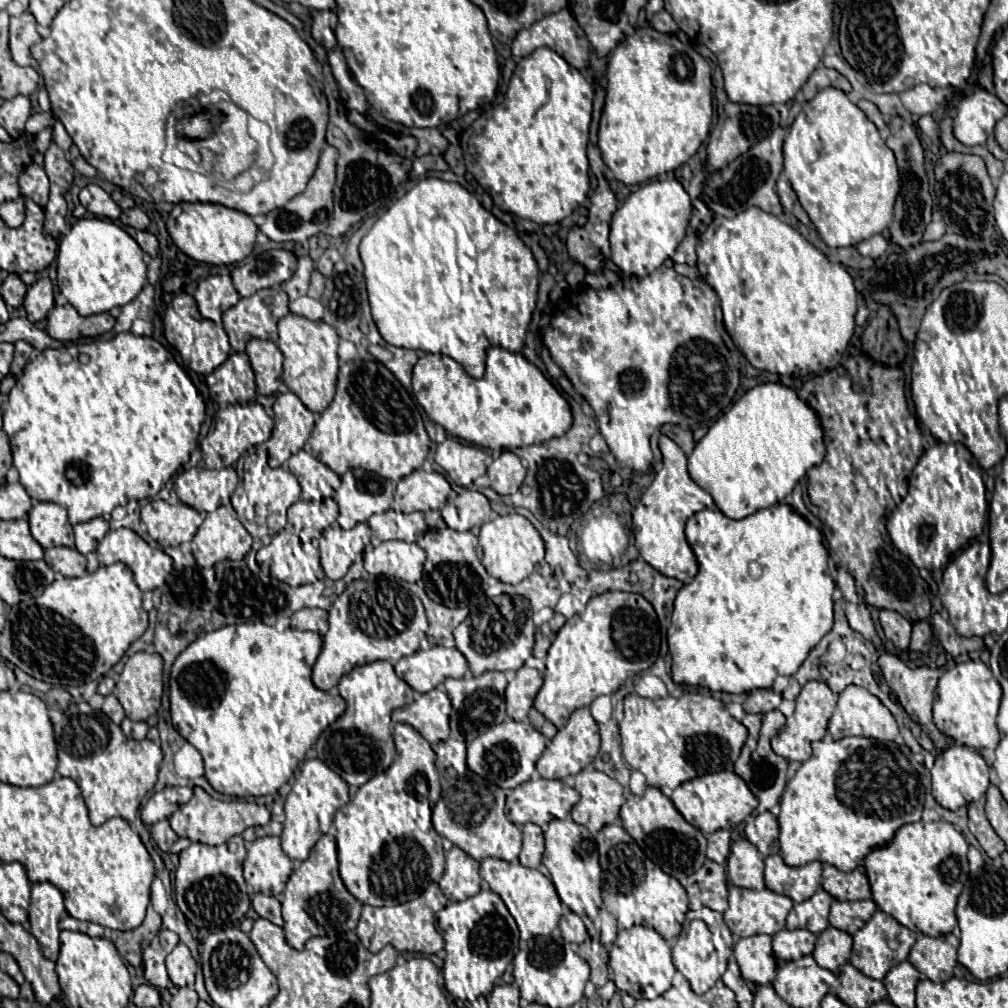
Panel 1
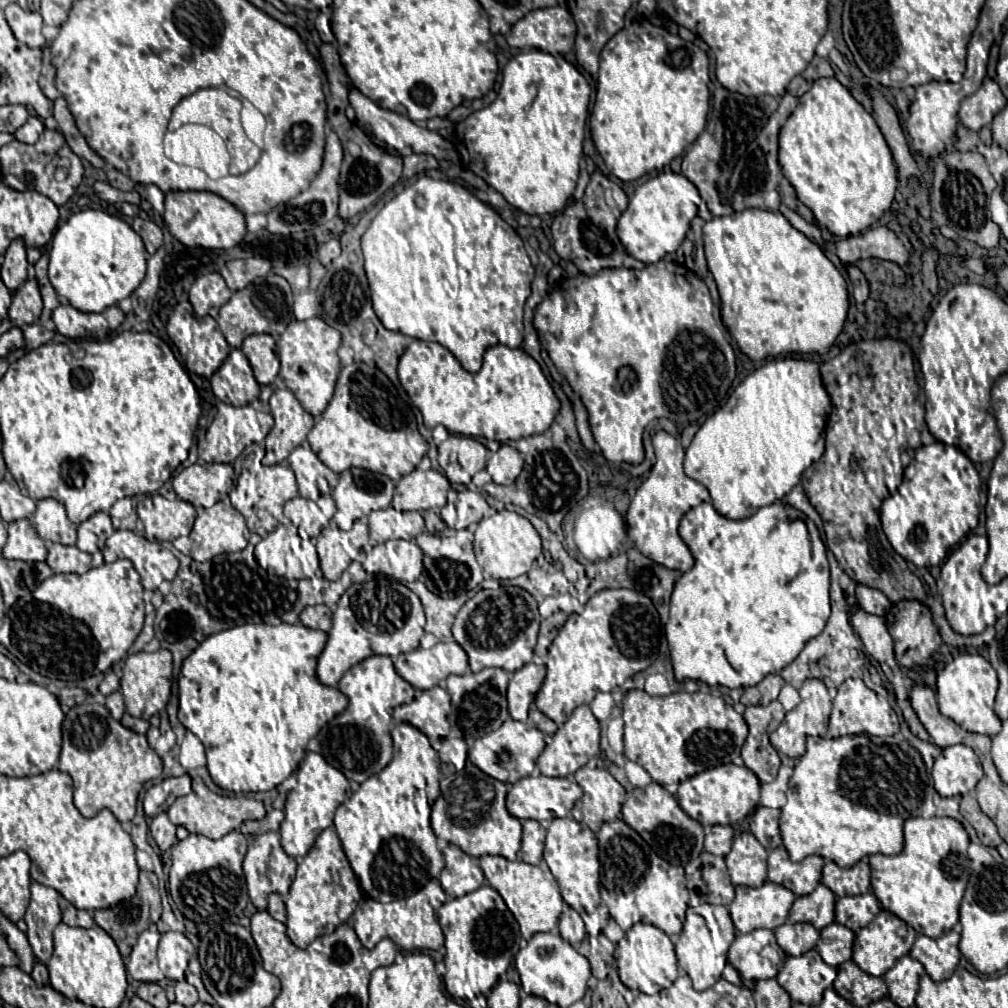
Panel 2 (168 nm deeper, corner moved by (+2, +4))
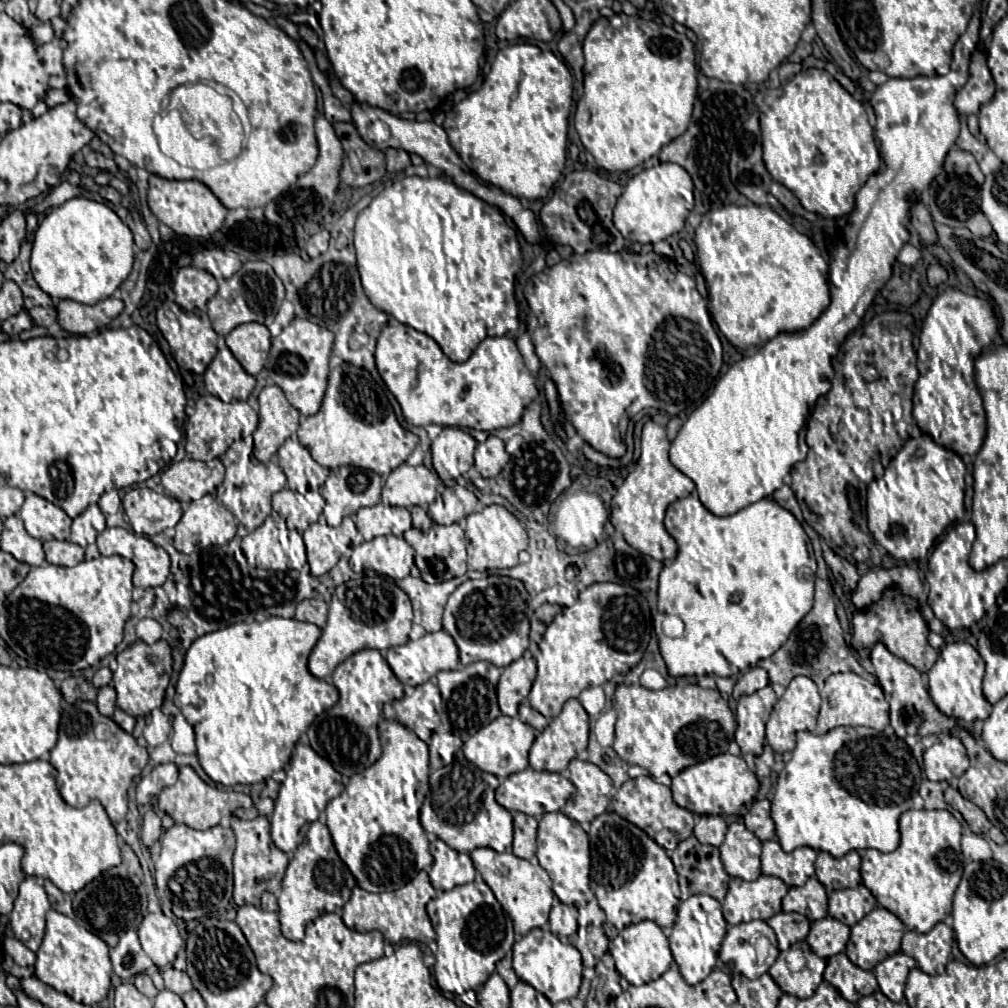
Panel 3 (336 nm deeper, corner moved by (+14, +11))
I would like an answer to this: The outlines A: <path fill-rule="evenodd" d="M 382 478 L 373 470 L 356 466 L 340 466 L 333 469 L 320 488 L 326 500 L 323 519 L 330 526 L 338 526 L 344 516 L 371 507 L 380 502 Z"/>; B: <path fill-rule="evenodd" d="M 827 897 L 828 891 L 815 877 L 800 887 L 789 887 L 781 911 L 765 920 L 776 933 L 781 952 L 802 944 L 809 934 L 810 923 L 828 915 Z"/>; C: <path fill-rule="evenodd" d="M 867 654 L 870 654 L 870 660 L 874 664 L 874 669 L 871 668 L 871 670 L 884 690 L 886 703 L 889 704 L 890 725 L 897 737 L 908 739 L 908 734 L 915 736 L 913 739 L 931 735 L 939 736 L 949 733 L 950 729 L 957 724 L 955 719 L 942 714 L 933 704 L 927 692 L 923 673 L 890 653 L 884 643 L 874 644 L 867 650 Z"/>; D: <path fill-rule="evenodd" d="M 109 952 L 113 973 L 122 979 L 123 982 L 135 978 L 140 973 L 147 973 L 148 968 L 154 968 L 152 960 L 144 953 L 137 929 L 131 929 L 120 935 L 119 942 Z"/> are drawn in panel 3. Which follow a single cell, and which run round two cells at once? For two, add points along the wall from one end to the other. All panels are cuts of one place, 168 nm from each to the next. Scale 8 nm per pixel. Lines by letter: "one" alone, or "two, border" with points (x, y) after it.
A: one
B: two, border (781, 911), (801, 913), (809, 923)
C: one
D: one

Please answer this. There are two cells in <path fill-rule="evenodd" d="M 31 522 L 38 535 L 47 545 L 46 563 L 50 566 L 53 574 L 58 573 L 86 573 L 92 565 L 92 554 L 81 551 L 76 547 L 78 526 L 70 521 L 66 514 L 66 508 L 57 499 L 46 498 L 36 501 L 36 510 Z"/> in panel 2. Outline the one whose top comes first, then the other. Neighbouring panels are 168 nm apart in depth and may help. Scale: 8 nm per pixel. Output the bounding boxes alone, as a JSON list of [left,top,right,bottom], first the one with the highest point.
[[31,499,78,546],[46,543,92,574]]

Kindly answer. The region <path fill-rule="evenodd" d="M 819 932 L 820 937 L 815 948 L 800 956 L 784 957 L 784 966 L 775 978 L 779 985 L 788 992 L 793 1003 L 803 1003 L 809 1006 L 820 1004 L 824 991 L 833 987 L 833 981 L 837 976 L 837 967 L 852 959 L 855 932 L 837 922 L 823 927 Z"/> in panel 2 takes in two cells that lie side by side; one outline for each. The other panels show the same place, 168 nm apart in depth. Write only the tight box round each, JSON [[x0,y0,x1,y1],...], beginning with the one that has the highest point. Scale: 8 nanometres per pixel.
[[815,922,855,968],[775,948,837,1004]]

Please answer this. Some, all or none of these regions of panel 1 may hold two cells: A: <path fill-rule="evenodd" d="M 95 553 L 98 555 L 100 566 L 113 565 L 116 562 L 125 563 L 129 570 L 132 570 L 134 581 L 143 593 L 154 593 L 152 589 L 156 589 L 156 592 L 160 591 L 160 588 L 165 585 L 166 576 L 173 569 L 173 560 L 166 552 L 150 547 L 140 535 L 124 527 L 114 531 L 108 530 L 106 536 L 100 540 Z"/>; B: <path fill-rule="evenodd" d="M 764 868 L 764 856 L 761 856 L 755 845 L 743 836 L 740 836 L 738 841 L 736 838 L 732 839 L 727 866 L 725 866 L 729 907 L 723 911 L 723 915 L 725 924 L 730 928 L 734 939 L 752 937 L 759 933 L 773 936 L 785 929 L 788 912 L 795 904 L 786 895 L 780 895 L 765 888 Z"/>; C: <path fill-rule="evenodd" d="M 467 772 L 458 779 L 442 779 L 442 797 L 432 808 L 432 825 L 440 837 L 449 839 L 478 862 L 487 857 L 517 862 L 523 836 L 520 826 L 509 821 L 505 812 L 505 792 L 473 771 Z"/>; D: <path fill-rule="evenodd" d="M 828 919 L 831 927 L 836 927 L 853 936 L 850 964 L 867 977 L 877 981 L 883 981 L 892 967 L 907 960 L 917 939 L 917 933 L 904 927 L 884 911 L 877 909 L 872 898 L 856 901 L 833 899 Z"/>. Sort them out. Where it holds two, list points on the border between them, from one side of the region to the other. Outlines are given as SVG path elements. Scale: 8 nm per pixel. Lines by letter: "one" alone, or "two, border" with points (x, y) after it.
A: one
B: two, border (728, 883), (756, 890), (765, 888)
C: one
D: two, border (876, 908), (865, 922), (853, 935)

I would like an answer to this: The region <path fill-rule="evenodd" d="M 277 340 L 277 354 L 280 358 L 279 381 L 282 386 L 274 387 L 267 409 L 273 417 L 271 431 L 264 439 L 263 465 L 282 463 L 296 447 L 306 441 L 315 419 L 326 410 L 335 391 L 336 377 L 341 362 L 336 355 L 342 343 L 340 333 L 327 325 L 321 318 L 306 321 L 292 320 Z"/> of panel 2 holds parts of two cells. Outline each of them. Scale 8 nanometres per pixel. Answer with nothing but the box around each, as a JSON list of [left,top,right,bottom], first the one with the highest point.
[[277,318,342,418],[263,387,315,465]]

